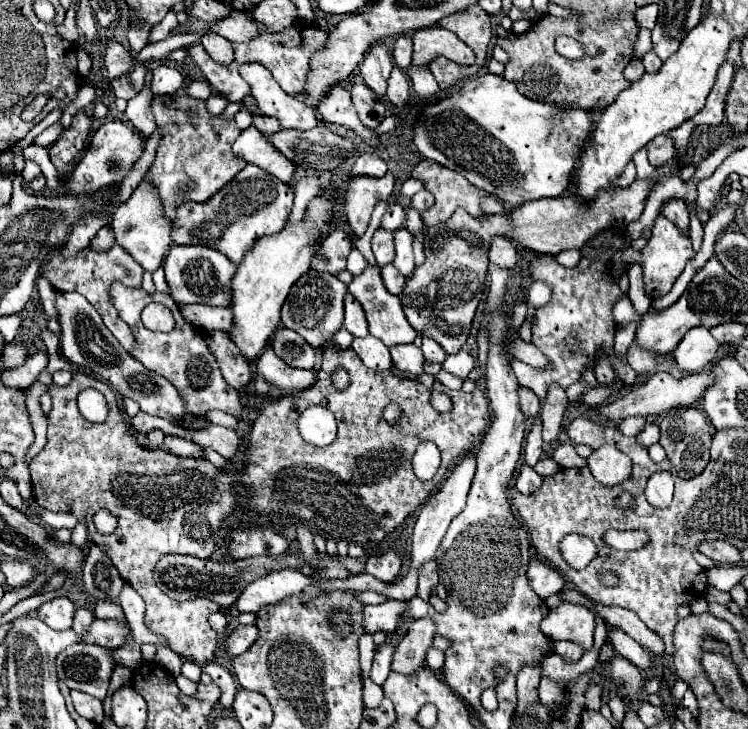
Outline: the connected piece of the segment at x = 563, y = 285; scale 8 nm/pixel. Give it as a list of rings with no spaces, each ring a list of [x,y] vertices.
[[[580,251],[582,259],[574,269],[562,267],[554,257],[540,255],[530,263],[530,273],[536,281],[546,281],[552,285],[552,301],[536,309],[536,323],[532,327],[532,343],[552,359],[552,371],[534,371],[522,361],[512,361],[512,369],[522,387],[532,389],[538,397],[546,395],[550,383],[568,387],[580,379],[584,367],[592,367],[596,361],[596,351],[604,349],[612,355],[612,341],[616,331],[616,321],[612,317],[612,305],[622,295],[618,281],[606,273],[606,265],[612,253]]]

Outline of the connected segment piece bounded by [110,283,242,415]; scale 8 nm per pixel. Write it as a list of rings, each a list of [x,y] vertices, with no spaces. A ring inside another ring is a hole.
[[[120,283],[112,285],[110,295],[114,299],[114,307],[118,309],[118,315],[134,331],[136,349],[132,351],[132,357],[138,359],[148,371],[154,371],[154,373],[166,377],[180,391],[182,399],[188,401],[188,411],[192,411],[192,413],[206,413],[210,409],[218,409],[218,411],[224,411],[224,413],[240,415],[240,411],[242,411],[240,393],[224,381],[224,377],[220,375],[220,369],[216,367],[216,359],[212,359],[212,353],[204,345],[204,333],[200,329],[192,327],[180,315],[180,309],[178,309],[176,303],[172,303],[170,295],[160,293],[160,291],[150,295],[142,287],[132,289],[132,287],[124,287]],[[152,301],[162,303],[162,305],[166,305],[172,311],[172,315],[176,319],[176,327],[170,333],[156,333],[156,331],[150,331],[150,329],[144,327],[144,323],[140,319],[140,313]]]

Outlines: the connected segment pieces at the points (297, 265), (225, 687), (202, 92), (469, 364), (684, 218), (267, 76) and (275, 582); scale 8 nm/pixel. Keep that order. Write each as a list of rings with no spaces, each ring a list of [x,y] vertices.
[[[322,195],[314,199],[306,209],[304,223],[298,223],[292,229],[284,229],[276,235],[270,235],[268,239],[262,239],[248,251],[248,255],[238,265],[234,277],[232,277],[232,329],[228,331],[228,337],[232,343],[240,349],[240,353],[252,363],[268,345],[274,331],[280,323],[280,309],[286,301],[290,287],[310,269],[312,259],[312,243],[322,235],[320,231],[330,227],[330,221],[334,217],[334,207],[328,201],[330,195]]]
[[[208,663],[208,665],[202,667],[202,671],[208,673],[212,677],[212,681],[220,687],[220,691],[222,691],[222,695],[220,695],[222,709],[230,709],[232,701],[234,701],[234,695],[236,695],[236,683],[234,683],[230,671],[220,667],[218,663]]]
[[[194,81],[194,83],[190,83],[186,87],[186,93],[190,97],[196,97],[196,99],[202,99],[204,101],[204,99],[208,99],[212,95],[212,89],[210,89],[210,85],[206,81]]]
[[[458,351],[456,355],[446,357],[446,361],[442,363],[442,369],[450,371],[450,373],[462,377],[462,379],[466,379],[468,373],[474,369],[474,359],[466,351]]]
[[[682,199],[666,201],[662,207],[662,215],[666,215],[678,227],[684,227],[684,231],[688,231],[688,211],[686,211],[686,205]]]
[[[260,63],[242,65],[240,75],[252,87],[252,97],[256,99],[260,115],[276,117],[280,121],[280,127],[286,129],[306,131],[318,125],[316,113],[296,97],[284,93],[272,73]]]
[[[286,567],[286,569],[268,571],[264,577],[252,581],[242,591],[236,603],[236,611],[238,613],[258,613],[264,607],[276,605],[282,599],[292,597],[294,593],[302,591],[302,587],[306,587],[308,583],[312,583],[310,577],[304,579],[304,575],[298,569]]]

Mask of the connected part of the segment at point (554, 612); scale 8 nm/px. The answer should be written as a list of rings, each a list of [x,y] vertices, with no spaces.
[[[562,603],[560,607],[550,609],[540,627],[550,639],[570,639],[574,643],[580,643],[584,649],[590,649],[596,629],[596,617],[584,605]]]

